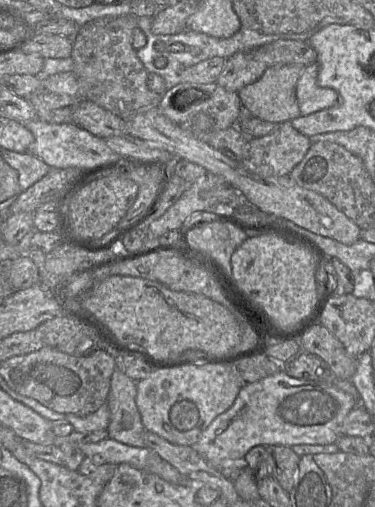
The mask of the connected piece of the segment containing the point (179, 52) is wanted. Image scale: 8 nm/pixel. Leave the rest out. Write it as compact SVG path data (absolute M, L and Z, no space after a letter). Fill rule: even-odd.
M142 16L138 17L137 27L140 27L145 33L147 42L144 47L136 50L136 54L149 73L156 73L164 79L168 90L182 82L183 71L195 63L212 57L221 57L226 60L237 52L251 50L281 39L308 41L311 36L331 24L346 23L343 19L338 17L326 17L315 28L296 34L263 34L255 30L240 27L231 37L219 39L192 30L185 30L177 34L153 34L151 31L152 19L147 16ZM158 57L165 57L167 59L167 65L164 68L157 68L155 66L154 62Z

